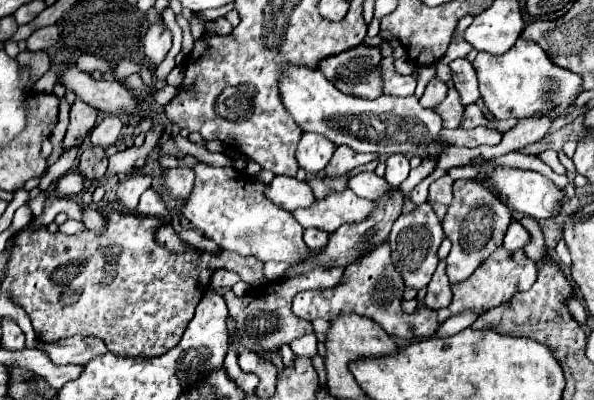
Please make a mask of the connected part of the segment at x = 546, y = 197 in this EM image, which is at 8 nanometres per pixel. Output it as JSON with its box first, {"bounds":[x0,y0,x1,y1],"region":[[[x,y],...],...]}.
{"bounds":[483,168,565,220],"region":[[[493,168],[489,170],[489,174],[483,174],[483,180],[493,188],[493,192],[497,196],[501,196],[501,200],[505,200],[505,204],[513,210],[513,212],[521,212],[525,216],[531,216],[535,220],[541,218],[553,218],[561,212],[561,204],[565,200],[563,190],[559,190],[549,178],[537,174],[537,172],[529,172],[529,170],[515,170],[515,168]]]}

